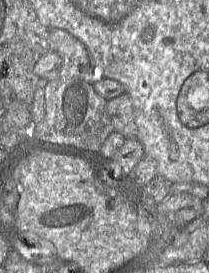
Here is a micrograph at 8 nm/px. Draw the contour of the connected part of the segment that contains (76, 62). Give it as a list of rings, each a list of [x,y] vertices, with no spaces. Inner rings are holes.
[[[59,28],[49,29],[52,51],[59,54],[62,80],[83,79],[91,84],[104,78],[103,68],[92,65],[85,45],[69,32]]]

